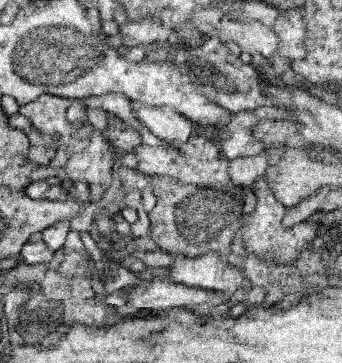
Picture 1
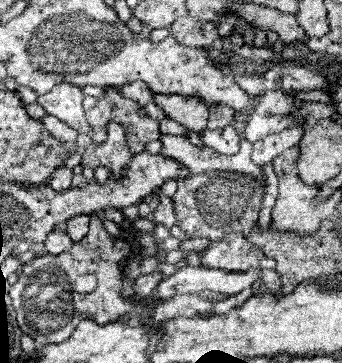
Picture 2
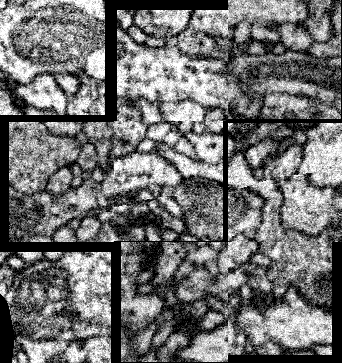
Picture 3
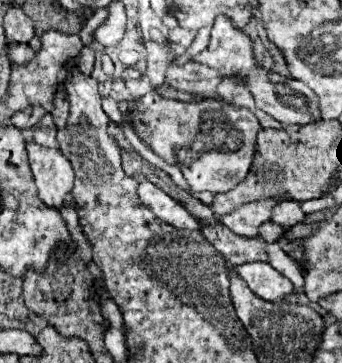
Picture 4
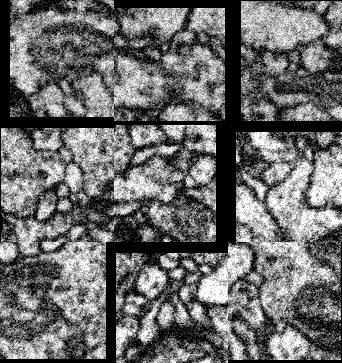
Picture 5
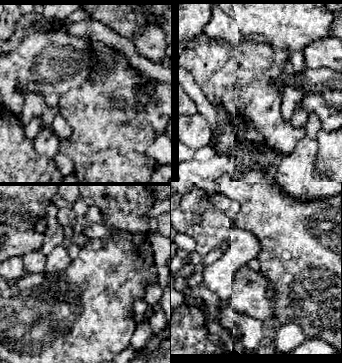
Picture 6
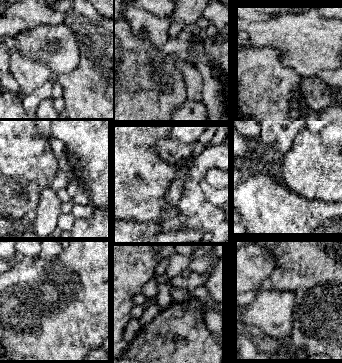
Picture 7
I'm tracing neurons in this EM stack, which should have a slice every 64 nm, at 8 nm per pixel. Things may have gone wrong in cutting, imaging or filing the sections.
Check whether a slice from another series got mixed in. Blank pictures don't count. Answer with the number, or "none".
4

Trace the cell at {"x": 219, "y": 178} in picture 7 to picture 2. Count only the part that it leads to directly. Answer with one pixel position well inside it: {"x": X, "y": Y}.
{"x": 226, "y": 141}

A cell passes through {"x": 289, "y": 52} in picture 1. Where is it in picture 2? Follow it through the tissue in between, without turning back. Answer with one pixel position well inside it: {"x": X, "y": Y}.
{"x": 314, "y": 15}

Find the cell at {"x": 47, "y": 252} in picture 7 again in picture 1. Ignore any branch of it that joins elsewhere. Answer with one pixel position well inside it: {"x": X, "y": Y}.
{"x": 54, "y": 237}

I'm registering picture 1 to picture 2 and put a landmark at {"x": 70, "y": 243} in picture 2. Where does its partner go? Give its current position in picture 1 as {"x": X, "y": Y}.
{"x": 46, "y": 254}

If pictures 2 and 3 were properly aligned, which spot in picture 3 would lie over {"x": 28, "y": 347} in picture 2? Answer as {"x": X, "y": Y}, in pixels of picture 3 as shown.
{"x": 23, "y": 352}

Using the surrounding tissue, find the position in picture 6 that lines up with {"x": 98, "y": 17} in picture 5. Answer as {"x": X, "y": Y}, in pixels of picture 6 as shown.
{"x": 89, "y": 35}

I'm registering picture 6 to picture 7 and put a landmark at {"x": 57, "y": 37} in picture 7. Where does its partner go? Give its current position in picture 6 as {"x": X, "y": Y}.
{"x": 58, "y": 55}

